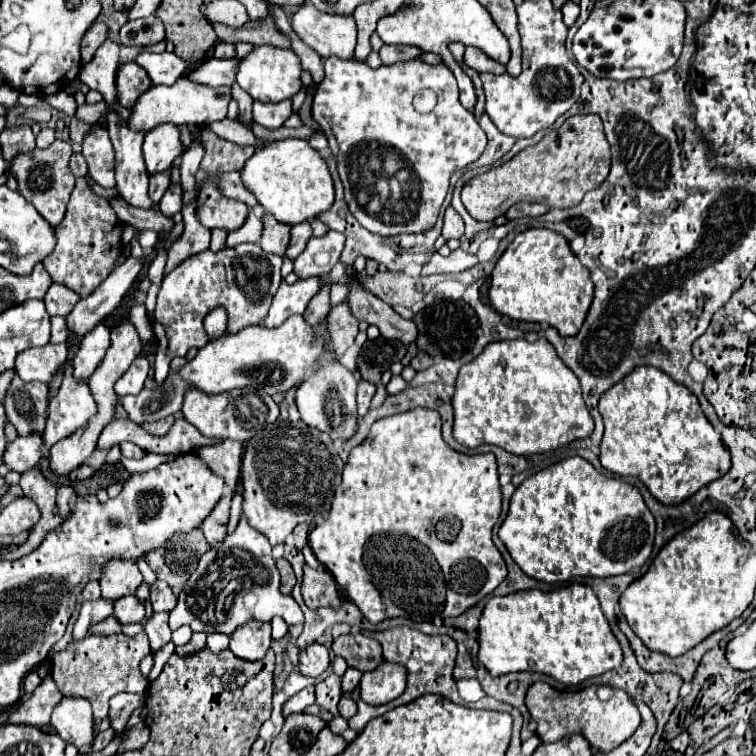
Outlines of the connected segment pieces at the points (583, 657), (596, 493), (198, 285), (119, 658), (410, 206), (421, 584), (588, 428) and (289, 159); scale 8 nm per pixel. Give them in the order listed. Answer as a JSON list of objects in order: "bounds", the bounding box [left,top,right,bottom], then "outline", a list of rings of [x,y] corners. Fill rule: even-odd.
[{"bounds":[478,583,622,685],"outline":[[[572,583],[554,591],[528,589],[504,597],[492,597],[480,617],[478,643],[478,659],[494,677],[510,671],[540,671],[554,677],[562,685],[578,685],[584,679],[612,671],[622,663],[620,643],[616,641],[598,605],[598,597],[594,597],[590,585],[584,583]]]},{"bounds":[498,455,654,583],"outline":[[[574,455],[520,483],[498,537],[526,575],[558,583],[572,577],[612,577],[642,567],[652,553],[654,533],[654,515],[636,485],[606,477]]]},{"bounds":[154,243,282,383],"outline":[[[242,243],[232,249],[198,253],[188,257],[170,275],[164,277],[162,289],[158,293],[158,303],[154,311],[154,335],[158,339],[158,353],[154,363],[154,379],[162,383],[170,373],[170,361],[182,357],[190,347],[204,347],[208,337],[204,333],[202,321],[208,311],[224,305],[228,311],[228,333],[236,333],[248,325],[258,325],[268,313],[270,301],[282,281],[280,275],[282,257],[266,253],[256,243]]]},{"bounds":[52,631,152,721],"outline":[[[144,631],[134,637],[128,637],[124,633],[108,637],[88,635],[82,641],[70,641],[64,651],[52,655],[52,679],[56,681],[62,693],[86,697],[92,703],[94,719],[100,721],[108,715],[108,701],[112,695],[120,691],[140,693],[140,695],[146,693],[148,681],[146,677],[142,677],[138,669],[140,661],[146,655],[152,655],[152,647]]]},{"bounds":[312,57,486,237],"outline":[[[330,57],[324,61],[324,71],[324,81],[318,85],[314,95],[312,117],[320,125],[320,131],[324,131],[328,147],[336,157],[346,203],[352,215],[362,227],[384,237],[400,233],[422,233],[432,229],[444,203],[452,173],[474,163],[486,147],[486,133],[482,133],[482,127],[474,115],[458,101],[456,77],[444,63],[428,65],[418,59],[372,69],[356,59]],[[424,87],[436,91],[438,95],[436,107],[426,115],[418,113],[412,105],[414,95]],[[386,157],[400,159],[400,181],[392,181],[396,177],[394,161],[386,161]]]},{"bounds":[310,407,508,623],"outline":[[[418,407],[418,409],[410,409],[406,413],[396,413],[396,415],[378,419],[372,425],[370,435],[358,447],[354,447],[350,451],[348,463],[342,473],[342,483],[338,485],[334,501],[332,501],[330,515],[322,525],[312,529],[310,547],[316,555],[316,559],[328,571],[332,571],[338,587],[346,593],[346,597],[352,603],[358,605],[358,609],[370,623],[378,623],[378,621],[390,619],[390,617],[406,617],[412,621],[418,621],[418,617],[434,619],[434,615],[440,615],[442,619],[458,617],[464,611],[468,611],[470,607],[474,607],[478,601],[482,601],[486,595],[490,595],[506,579],[506,573],[508,573],[506,563],[502,559],[502,553],[498,551],[498,547],[492,541],[492,527],[496,525],[500,511],[502,511],[502,491],[500,491],[500,483],[498,483],[498,469],[496,469],[494,455],[492,453],[464,455],[464,453],[454,451],[442,439],[438,413],[434,413],[432,409]]]},{"bounds":[452,339,594,455],"outline":[[[526,339],[488,343],[476,359],[462,365],[456,381],[456,393],[452,397],[452,407],[454,439],[470,449],[490,443],[514,455],[534,455],[552,451],[574,439],[588,437],[594,431],[594,419],[590,417],[590,411],[582,399],[578,377],[574,377],[574,373],[562,365],[562,359],[558,353],[554,353],[554,347],[546,339],[538,339],[534,343]]]},{"bounds":[242,139,334,225],"outline":[[[304,139],[274,141],[256,149],[242,169],[242,181],[256,195],[264,211],[286,225],[310,221],[334,203],[334,183],[328,165]]]}]

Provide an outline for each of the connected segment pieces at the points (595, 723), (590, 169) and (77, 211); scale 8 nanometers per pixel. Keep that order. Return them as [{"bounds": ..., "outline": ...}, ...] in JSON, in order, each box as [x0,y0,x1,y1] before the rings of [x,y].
[{"bounds":[526,681,640,751],"outline":[[[538,681],[530,685],[526,693],[526,707],[538,725],[536,733],[542,743],[554,743],[566,735],[580,733],[596,751],[612,751],[624,743],[640,725],[640,713],[636,705],[622,689],[612,689],[608,699],[600,699],[598,685],[582,691],[558,691],[548,683]]]},{"bounds":[462,115,610,221],"outline":[[[574,115],[568,117],[560,129],[550,131],[548,135],[542,137],[540,143],[522,149],[504,165],[472,177],[462,187],[462,203],[466,211],[478,221],[494,221],[504,213],[506,219],[538,217],[544,215],[548,207],[578,205],[588,191],[596,189],[608,177],[608,171],[610,171],[610,145],[604,137],[600,117]]]},{"bounds":[42,177,122,299],"outline":[[[79,177],[68,203],[66,217],[54,229],[54,233],[56,249],[42,261],[44,269],[48,271],[52,281],[70,287],[82,299],[86,299],[98,287],[98,283],[108,277],[108,273],[114,269],[114,261],[120,255],[122,229],[118,217],[112,213],[110,203],[90,189],[86,178]]]}]

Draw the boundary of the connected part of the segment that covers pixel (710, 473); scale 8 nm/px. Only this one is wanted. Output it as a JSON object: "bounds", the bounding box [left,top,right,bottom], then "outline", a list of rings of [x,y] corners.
{"bounds":[598,365,730,505],"outline":[[[640,365],[628,373],[600,397],[598,407],[606,427],[600,443],[602,467],[616,475],[638,477],[660,503],[678,505],[730,469],[730,451],[722,443],[720,433],[708,423],[696,395],[656,367]]]}

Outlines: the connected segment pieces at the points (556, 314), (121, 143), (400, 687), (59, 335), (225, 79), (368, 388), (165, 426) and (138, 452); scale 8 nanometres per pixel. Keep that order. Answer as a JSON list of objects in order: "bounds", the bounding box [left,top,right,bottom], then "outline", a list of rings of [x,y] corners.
[{"bounds":[488,227,592,337],"outline":[[[532,227],[518,233],[498,259],[490,277],[488,299],[500,315],[516,321],[548,323],[568,337],[578,333],[592,301],[592,289],[588,269],[570,251],[568,241],[556,231]]]},{"bounds":[106,113,152,209],"outline":[[[108,113],[106,121],[116,151],[116,189],[128,205],[150,209],[152,201],[148,197],[148,173],[142,159],[144,137],[142,133],[132,131],[116,113]]]},{"bounds":[360,663,406,705],"outline":[[[382,663],[378,669],[362,675],[360,699],[368,705],[382,705],[400,697],[406,689],[406,667]]]},{"bounds":[50,317,64,343],"outline":[[[52,317],[50,343],[64,343],[64,321],[62,321],[62,317]]]},{"bounds":[188,57,240,87],"outline":[[[240,57],[232,59],[208,59],[202,65],[198,65],[194,71],[188,73],[188,77],[196,83],[204,83],[210,87],[220,87],[220,85],[234,85],[234,67],[238,67]]]},{"bounds":[356,381,376,417],"outline":[[[360,381],[358,383],[358,391],[356,391],[356,403],[358,403],[358,417],[364,417],[370,409],[370,399],[376,391],[376,385],[374,383],[368,383],[368,381]]]},{"bounds":[142,417,174,437],"outline":[[[164,417],[164,419],[154,421],[154,423],[142,423],[142,429],[144,429],[144,431],[148,431],[150,435],[160,437],[160,435],[166,435],[166,433],[170,431],[172,423],[174,423],[174,417]]]},{"bounds":[120,443,146,459],"outline":[[[120,443],[120,449],[124,453],[124,457],[130,457],[130,459],[142,459],[146,455],[144,449],[140,449],[138,445],[134,443]]]}]

